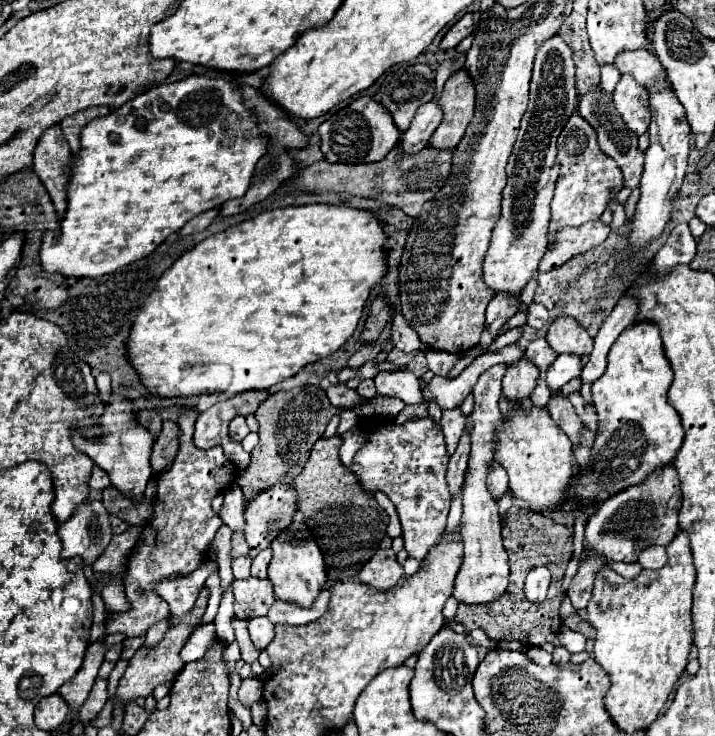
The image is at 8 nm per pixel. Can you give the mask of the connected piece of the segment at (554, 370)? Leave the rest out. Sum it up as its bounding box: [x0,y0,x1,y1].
[546,354,582,390]

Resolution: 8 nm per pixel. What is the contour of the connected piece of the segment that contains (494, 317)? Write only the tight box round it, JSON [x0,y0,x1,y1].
[486,294,522,338]

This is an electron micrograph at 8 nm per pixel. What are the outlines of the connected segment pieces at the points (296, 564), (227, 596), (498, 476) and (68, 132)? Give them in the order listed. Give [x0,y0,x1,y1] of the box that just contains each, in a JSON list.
[[268,522,326,606],[214,587,234,644],[486,462,508,498],[62,106,108,154]]

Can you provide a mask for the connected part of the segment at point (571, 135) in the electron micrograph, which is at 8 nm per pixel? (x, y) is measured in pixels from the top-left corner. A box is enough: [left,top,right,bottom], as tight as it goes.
[550,114,624,240]

